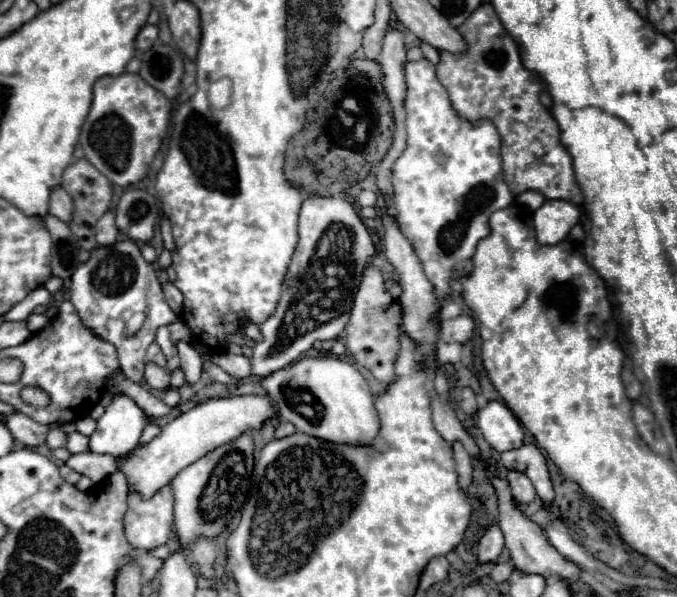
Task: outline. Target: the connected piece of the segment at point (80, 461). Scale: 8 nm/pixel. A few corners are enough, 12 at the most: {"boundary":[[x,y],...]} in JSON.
{"boundary":[[90,450],[72,454],[66,464],[94,484],[116,472],[116,458]]}

